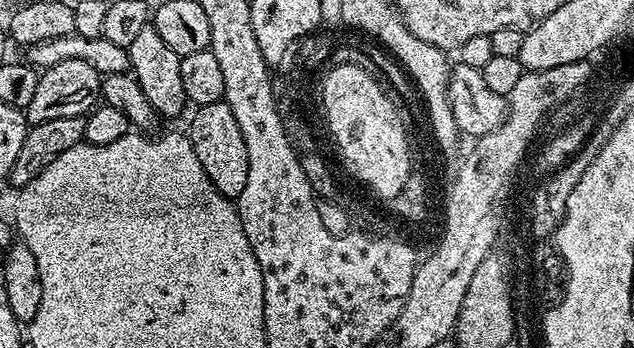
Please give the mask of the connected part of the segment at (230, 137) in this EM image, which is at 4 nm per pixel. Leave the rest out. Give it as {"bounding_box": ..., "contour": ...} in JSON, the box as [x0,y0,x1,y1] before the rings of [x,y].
{"bounding_box":[192,100,246,202],"contour":[[[225,100],[201,104],[192,116],[192,149],[198,154],[198,162],[202,162],[202,170],[206,170],[206,178],[219,190],[227,200],[233,202],[240,199],[246,186],[246,141],[242,139],[242,130],[238,130],[238,118],[234,118],[230,106]]]}

